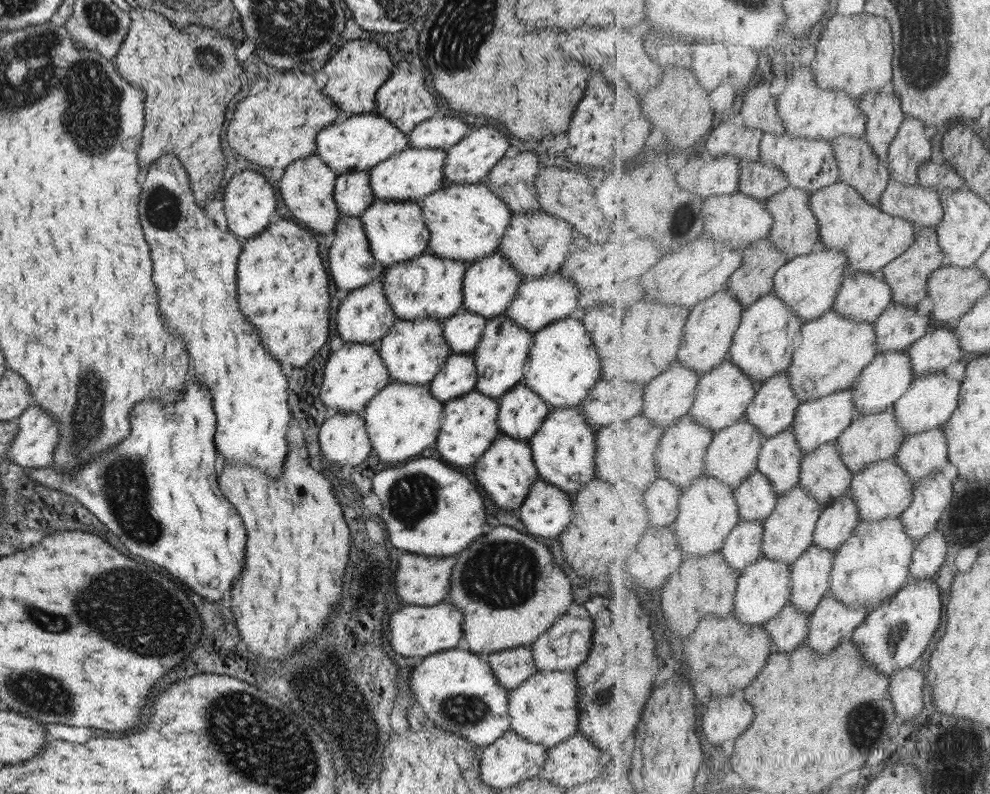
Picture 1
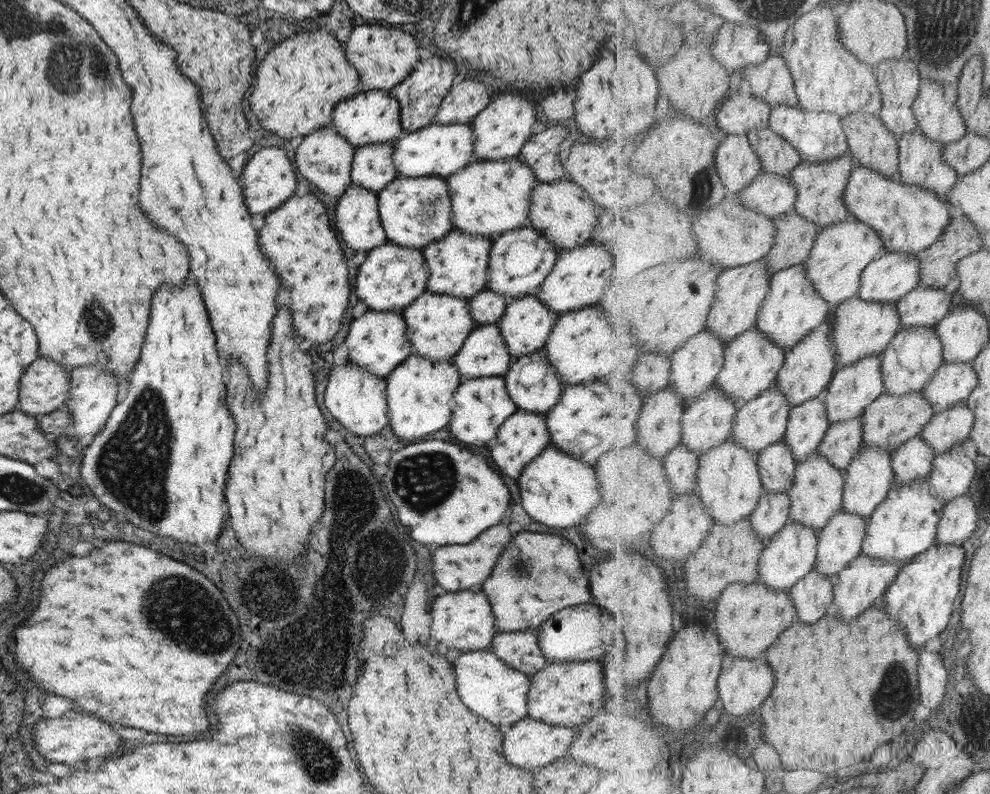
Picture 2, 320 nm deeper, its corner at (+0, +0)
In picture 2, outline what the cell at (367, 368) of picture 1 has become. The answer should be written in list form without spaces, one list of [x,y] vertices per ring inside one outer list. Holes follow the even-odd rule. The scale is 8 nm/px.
[[[402,310],[365,311],[358,318],[351,320],[343,344],[347,347],[347,361],[363,367],[382,379],[385,379],[389,372],[407,359],[412,349]]]

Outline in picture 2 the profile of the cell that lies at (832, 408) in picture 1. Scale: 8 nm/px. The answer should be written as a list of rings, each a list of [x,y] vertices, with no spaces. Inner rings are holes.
[[[881,355],[868,356],[843,367],[841,370],[835,371],[832,382],[823,395],[831,424],[842,420],[863,417],[866,408],[883,393],[887,392],[882,361]]]

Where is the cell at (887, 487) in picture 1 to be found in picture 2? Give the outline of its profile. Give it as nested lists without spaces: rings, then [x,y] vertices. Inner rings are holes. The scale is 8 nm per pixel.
[[[917,435],[892,453],[892,465],[896,472],[895,486],[912,483],[915,479],[929,477],[936,454],[926,440]]]

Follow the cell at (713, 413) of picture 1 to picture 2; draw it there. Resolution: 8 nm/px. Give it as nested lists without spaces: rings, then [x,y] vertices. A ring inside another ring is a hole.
[[[756,327],[734,339],[725,348],[725,364],[718,376],[716,386],[742,405],[756,399],[763,391],[777,384],[776,380],[786,363],[787,353],[777,344],[773,344],[769,336]]]

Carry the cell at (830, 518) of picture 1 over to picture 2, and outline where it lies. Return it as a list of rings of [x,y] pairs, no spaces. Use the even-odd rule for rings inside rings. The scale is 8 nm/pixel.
[[[863,446],[860,454],[845,469],[846,483],[844,486],[843,511],[870,517],[876,508],[888,498],[896,482],[896,472],[892,462],[893,451],[881,447]]]

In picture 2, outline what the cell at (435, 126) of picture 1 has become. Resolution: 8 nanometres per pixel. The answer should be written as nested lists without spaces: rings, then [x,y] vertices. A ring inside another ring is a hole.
[[[469,78],[450,87],[433,118],[437,124],[469,123],[488,105],[489,92],[481,78]]]

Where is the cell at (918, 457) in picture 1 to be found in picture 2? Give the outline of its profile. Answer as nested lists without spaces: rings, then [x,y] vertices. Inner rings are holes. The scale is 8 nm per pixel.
[[[966,401],[953,405],[949,410],[937,412],[921,436],[933,447],[936,456],[970,438],[974,422],[974,412]]]

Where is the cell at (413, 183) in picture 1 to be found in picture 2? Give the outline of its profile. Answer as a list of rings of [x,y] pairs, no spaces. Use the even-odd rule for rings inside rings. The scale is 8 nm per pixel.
[[[431,122],[416,131],[405,132],[393,147],[392,159],[399,177],[436,176],[444,179],[468,165],[473,158],[474,138],[469,123],[437,124]]]

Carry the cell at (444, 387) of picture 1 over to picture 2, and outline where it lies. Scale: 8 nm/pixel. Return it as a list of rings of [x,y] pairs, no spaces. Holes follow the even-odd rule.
[[[493,323],[471,329],[452,361],[463,382],[488,376],[503,377],[513,359],[499,327]]]

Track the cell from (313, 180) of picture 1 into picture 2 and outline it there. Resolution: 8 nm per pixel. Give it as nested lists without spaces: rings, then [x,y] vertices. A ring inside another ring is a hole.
[[[331,124],[306,134],[295,151],[295,170],[315,189],[331,198],[337,198],[350,185],[350,168],[354,156],[354,146],[338,135]]]

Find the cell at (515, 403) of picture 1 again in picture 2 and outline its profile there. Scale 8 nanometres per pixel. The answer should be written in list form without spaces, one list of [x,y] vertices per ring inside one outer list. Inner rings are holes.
[[[543,351],[513,360],[503,376],[506,393],[517,409],[546,413],[556,402],[563,389],[555,367],[545,358]]]

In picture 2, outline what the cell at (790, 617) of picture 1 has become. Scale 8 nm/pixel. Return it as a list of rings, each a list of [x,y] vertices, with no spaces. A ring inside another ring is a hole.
[[[813,570],[789,590],[799,612],[799,621],[811,624],[832,611],[836,583],[836,576]]]

